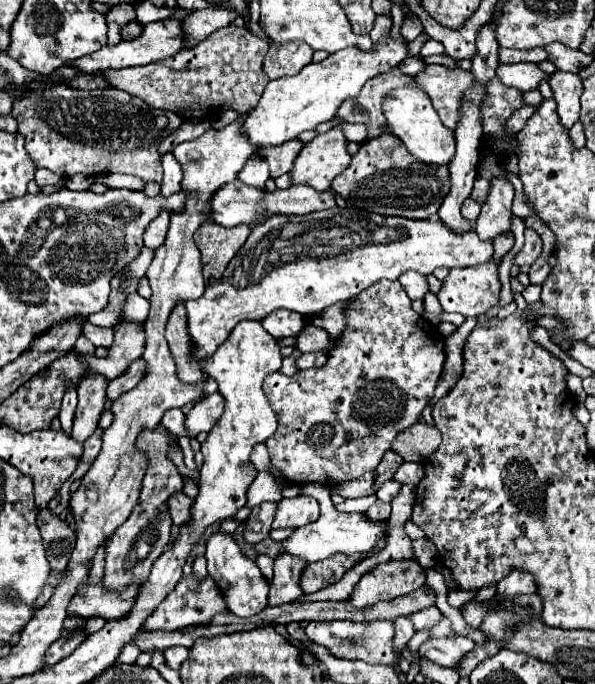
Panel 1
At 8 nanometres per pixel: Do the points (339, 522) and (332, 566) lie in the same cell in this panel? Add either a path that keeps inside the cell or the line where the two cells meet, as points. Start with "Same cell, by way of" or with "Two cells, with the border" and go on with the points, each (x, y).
Two cells, with the border (306, 564), (325, 560), (327, 557), (337, 553), (364, 553), (370, 551), (377, 544), (377, 541), (385, 539)

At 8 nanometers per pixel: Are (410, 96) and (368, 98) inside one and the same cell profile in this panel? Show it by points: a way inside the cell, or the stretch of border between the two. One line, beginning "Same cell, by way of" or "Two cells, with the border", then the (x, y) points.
Two cells, with the border (390, 132), (387, 123), (387, 118), (385, 117), (382, 108), (382, 104), (385, 100), (385, 97), (388, 97), (395, 89), (415, 85)

